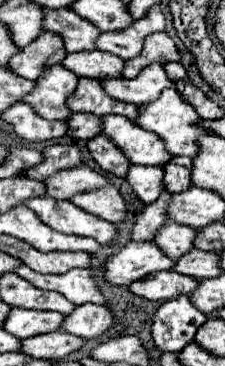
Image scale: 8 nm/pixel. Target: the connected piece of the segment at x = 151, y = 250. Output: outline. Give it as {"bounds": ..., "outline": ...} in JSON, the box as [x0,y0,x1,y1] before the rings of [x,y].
{"bounds":[105,241,175,285],"outline":[[[129,241],[119,253],[111,255],[105,263],[105,279],[111,281],[113,285],[131,285],[135,279],[143,279],[155,271],[163,271],[163,269],[173,269],[175,261],[171,257],[167,257],[163,251],[159,251],[159,247],[153,241]]]}

